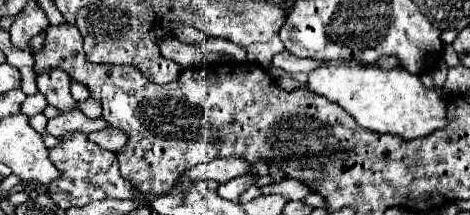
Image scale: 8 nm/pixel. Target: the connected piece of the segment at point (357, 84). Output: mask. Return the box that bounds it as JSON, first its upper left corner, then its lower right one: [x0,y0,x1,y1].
[307,60,447,140]

